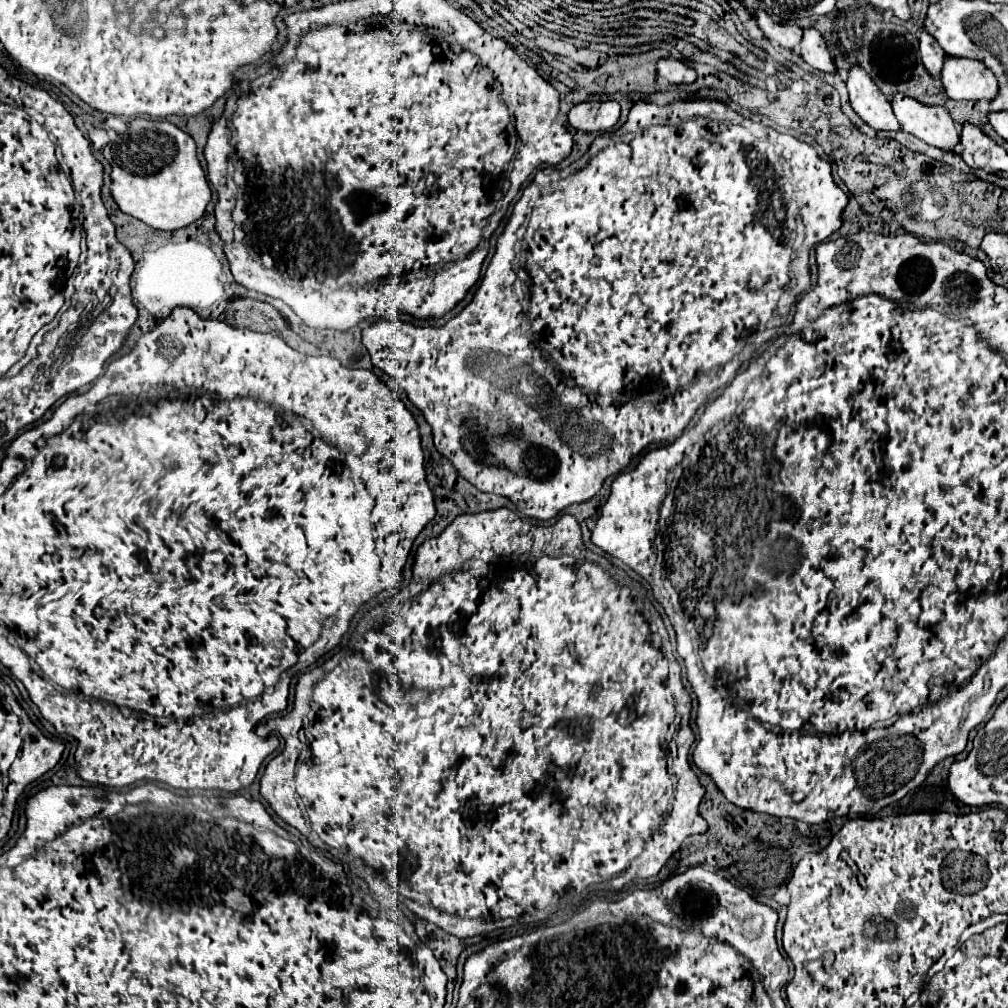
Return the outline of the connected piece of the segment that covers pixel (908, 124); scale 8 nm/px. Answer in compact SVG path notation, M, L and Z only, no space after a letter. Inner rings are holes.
M903 93L895 95L891 103L903 131L941 151L955 151L961 131L945 107L927 107Z

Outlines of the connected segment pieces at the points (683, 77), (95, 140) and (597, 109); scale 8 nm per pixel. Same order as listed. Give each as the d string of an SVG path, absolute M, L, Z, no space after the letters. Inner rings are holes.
M661 59L657 63L657 71L663 79L667 79L671 85L681 85L681 83L693 83L697 79L697 73L691 65L685 61L677 59Z
M91 129L89 131L89 141L93 143L95 149L101 149L105 143L109 143L109 135L105 129Z
M589 101L575 105L569 111L569 125L579 131L613 131L619 121L621 109L617 101Z

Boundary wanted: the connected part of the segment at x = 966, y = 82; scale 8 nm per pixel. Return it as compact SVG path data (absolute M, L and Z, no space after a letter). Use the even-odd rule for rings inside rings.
M947 57L941 81L945 93L957 101L991 101L997 97L997 77L979 61Z

